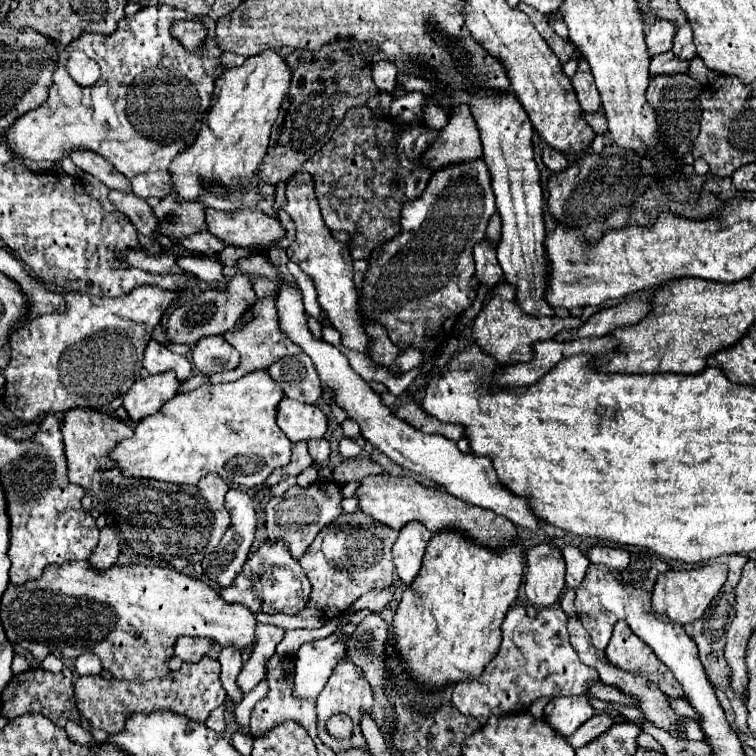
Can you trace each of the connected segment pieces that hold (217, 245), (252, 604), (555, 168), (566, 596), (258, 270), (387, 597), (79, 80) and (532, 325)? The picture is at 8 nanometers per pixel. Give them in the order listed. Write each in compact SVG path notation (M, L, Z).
M198 232L194 236L188 236L180 242L188 252L198 254L198 256L214 256L218 252L222 252L226 248L226 244L222 240L218 240L216 236L212 236L210 232Z
M264 540L262 546L246 560L244 570L236 576L234 584L220 590L220 596L230 604L242 604L252 614L298 614L310 600L310 580L306 578L300 562L292 558L284 540Z
M546 146L546 148L542 150L542 162L546 164L546 168L548 168L550 172L560 172L560 170L566 170L566 168L568 168L566 156L560 154L560 152L556 152L556 150L552 150L550 146Z
M564 590L564 594L562 594L562 598L560 598L560 606L562 606L562 610L564 610L564 614L566 616L576 616L576 610L574 610L574 590Z
M252 254L244 260L240 260L238 268L246 274L258 274L258 276L266 276L266 278L276 276L276 268L270 264L270 260L266 256L258 256L258 254Z
M384 588L384 590L372 590L368 594L364 594L360 600L356 600L352 604L352 610L372 610L372 612L380 612L382 608L386 608L390 602L394 600L394 588Z
M72 52L70 54L66 70L68 70L70 78L80 86L92 86L100 78L100 68L96 66L96 62L86 58L82 52Z
M494 296L478 314L474 322L474 342L490 356L494 356L500 364L518 364L526 362L534 356L532 344L540 340L554 338L564 328L564 320L556 316L530 316L526 314L516 300L506 300L502 296Z

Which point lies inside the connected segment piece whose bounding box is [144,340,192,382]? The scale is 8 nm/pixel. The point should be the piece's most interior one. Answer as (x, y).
(157, 359)

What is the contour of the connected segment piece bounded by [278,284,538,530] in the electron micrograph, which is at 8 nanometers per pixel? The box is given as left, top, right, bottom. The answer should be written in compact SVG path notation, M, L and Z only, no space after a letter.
M282 286L278 292L278 316L280 316L280 328L286 332L286 336L296 342L316 364L318 376L324 386L334 390L334 402L340 404L350 418L354 418L360 426L362 436L372 442L376 448L380 448L392 462L400 464L402 468L408 468L416 474L422 474L426 478L432 478L438 486L442 486L446 492L452 496L480 506L488 508L496 514L506 516L512 520L518 528L526 530L536 530L538 520L528 508L528 502L524 498L512 496L512 492L506 492L504 486L498 484L496 472L492 468L492 462L486 456L474 456L474 454L462 454L452 440L444 440L444 436L426 436L424 432L410 428L404 420L396 418L380 400L380 396L364 382L348 364L348 358L334 348L328 342L316 340L310 330L306 328L306 314L304 314L304 304L302 304L302 294L296 288Z

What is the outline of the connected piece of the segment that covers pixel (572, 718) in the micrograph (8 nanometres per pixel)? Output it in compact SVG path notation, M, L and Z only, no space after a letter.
M566 696L550 700L544 708L544 720L556 728L562 736L570 736L584 724L588 718L592 718L596 712L588 700L588 696Z

